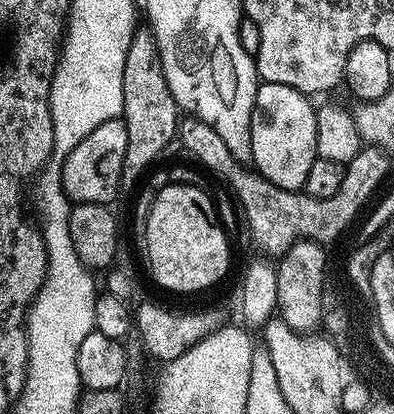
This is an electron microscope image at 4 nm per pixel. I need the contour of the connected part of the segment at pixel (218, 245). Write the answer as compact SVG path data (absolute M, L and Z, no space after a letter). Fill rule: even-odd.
M164 184L159 191L155 191L154 197L148 206L148 219L142 231L144 237L144 250L148 253L148 266L152 269L152 278L164 290L173 290L176 294L192 294L195 290L208 290L215 282L220 282L228 274L228 238L224 235L224 226L220 223L220 218L216 215L216 206L212 203L212 198L204 190L199 190L193 184Z

